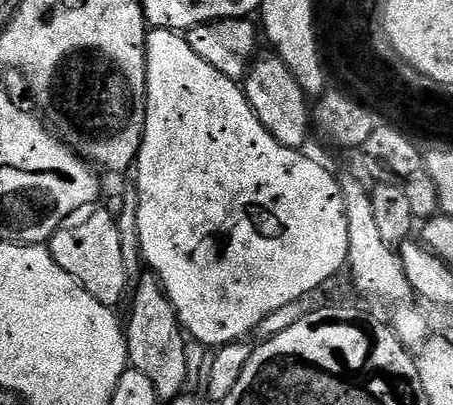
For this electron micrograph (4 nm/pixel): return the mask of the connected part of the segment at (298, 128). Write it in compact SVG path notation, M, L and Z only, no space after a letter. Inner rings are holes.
M258 58L243 80L243 90L251 109L255 109L255 117L259 117L271 137L288 147L301 149L306 146L304 143L309 139L309 127L311 131L311 103L282 59Z

